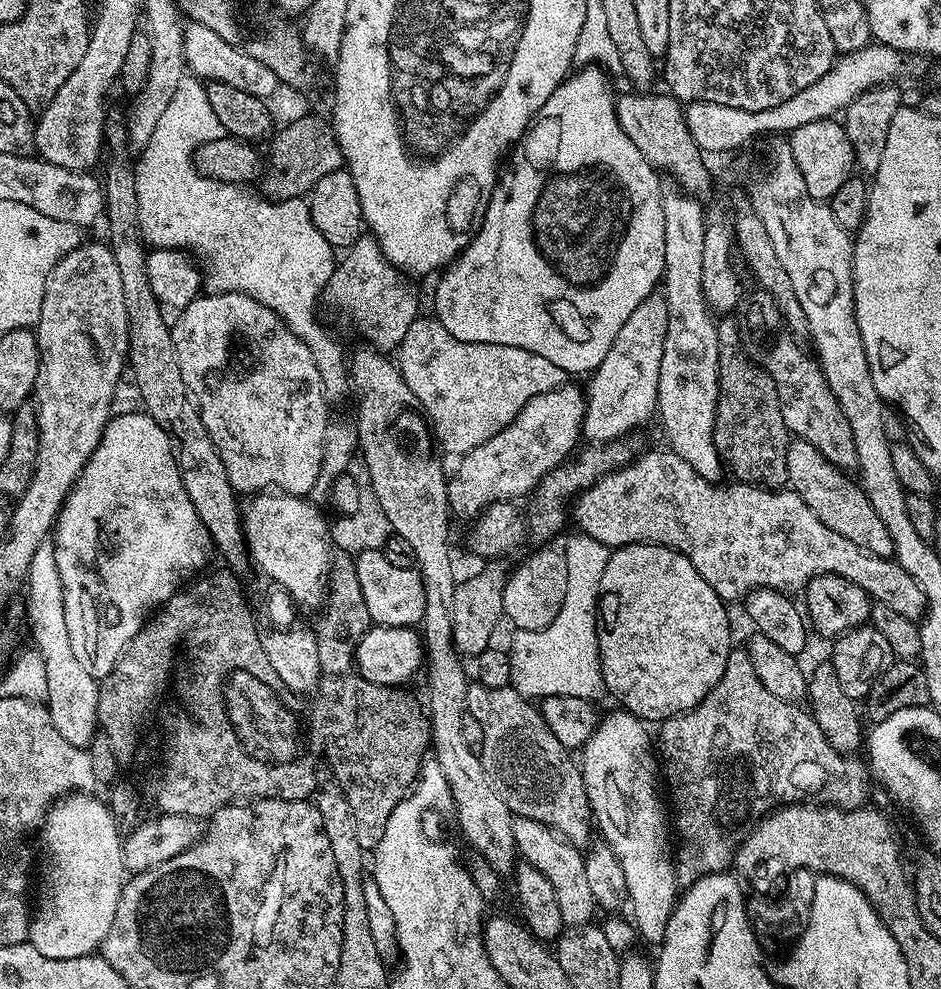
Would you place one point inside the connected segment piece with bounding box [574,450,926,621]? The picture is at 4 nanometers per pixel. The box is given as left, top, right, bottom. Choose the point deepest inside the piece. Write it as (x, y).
(746, 536)

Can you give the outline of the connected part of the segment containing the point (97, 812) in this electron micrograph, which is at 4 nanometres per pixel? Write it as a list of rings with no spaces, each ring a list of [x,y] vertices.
[[[92,794],[73,795],[57,803],[39,829],[44,865],[41,868],[39,865],[38,872],[44,875],[44,892],[48,896],[41,898],[37,908],[35,905],[34,915],[28,925],[27,943],[32,944],[38,954],[46,954],[46,958],[65,960],[93,955],[103,945],[106,934],[110,934],[110,926],[114,926],[118,902],[124,889],[126,869],[122,832],[116,829],[117,817],[105,801],[104,804],[95,800]]]

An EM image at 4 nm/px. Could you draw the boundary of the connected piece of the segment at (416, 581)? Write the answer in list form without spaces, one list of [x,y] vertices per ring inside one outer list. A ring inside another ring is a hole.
[[[368,549],[354,556],[358,586],[362,586],[362,598],[366,601],[369,621],[381,628],[412,628],[419,625],[426,610],[426,590],[415,567],[403,568],[386,562],[381,549]]]

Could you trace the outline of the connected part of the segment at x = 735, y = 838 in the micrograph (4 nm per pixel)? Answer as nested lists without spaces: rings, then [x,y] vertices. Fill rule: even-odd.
[[[736,646],[733,647],[732,653],[726,658],[726,670],[722,670],[722,678],[718,682],[718,686],[714,686],[714,690],[710,690],[710,694],[706,694],[706,698],[702,698],[702,702],[698,702],[698,706],[694,706],[677,716],[671,716],[669,720],[665,720],[659,725],[658,756],[662,761],[662,776],[663,779],[664,776],[668,779],[668,784],[672,787],[672,804],[676,807],[676,816],[674,812],[674,836],[678,843],[674,848],[674,859],[676,861],[677,885],[696,884],[704,876],[720,874],[731,869],[736,859],[736,851],[740,848],[740,843],[747,838],[754,825],[763,820],[769,810],[775,809],[777,806],[804,802],[809,798],[819,797],[821,801],[827,802],[833,808],[847,810],[849,808],[865,807],[867,800],[864,799],[868,796],[868,776],[870,780],[870,772],[865,761],[855,755],[834,750],[834,746],[830,746],[826,734],[822,734],[822,730],[812,716],[811,711],[804,709],[803,712],[800,707],[799,703],[774,698],[774,694],[770,694],[770,690],[766,690],[766,686],[762,686],[758,674],[754,674],[754,666],[750,663],[748,651],[743,647]]]

